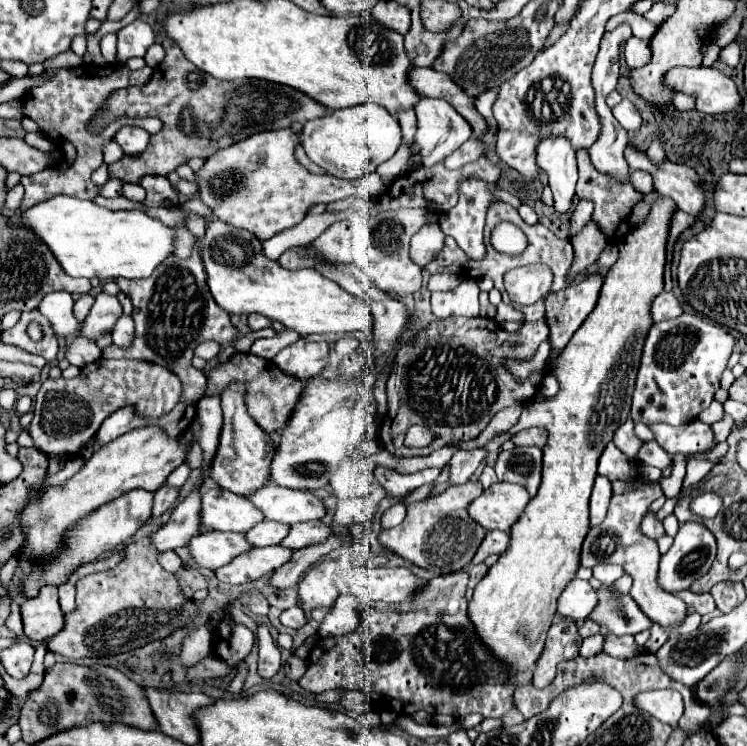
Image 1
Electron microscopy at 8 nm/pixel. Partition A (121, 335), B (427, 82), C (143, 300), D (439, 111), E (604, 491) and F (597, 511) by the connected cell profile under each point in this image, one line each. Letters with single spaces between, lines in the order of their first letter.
A
B
C
D
E F

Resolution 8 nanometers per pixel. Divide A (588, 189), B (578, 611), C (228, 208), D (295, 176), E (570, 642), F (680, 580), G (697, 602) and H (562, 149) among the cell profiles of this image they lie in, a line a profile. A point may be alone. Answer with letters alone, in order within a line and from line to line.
A
B
C D
E
F
G
H

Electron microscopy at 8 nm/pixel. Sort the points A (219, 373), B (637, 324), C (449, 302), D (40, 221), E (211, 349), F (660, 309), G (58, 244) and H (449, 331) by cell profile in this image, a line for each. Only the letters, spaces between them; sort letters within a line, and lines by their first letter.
A
B
C
D G
E
F
H

